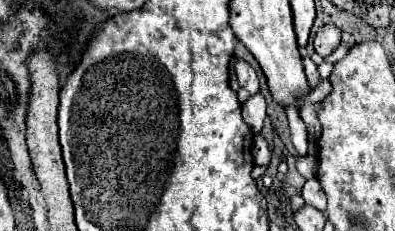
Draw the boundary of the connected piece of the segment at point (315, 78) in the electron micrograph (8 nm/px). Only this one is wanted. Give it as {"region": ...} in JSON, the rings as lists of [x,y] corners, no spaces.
{"region":[[[309,56],[303,58],[303,64],[305,64],[305,74],[307,74],[307,80],[309,80],[309,86],[317,88],[317,84],[321,82],[321,76],[317,72],[317,64]]]}

